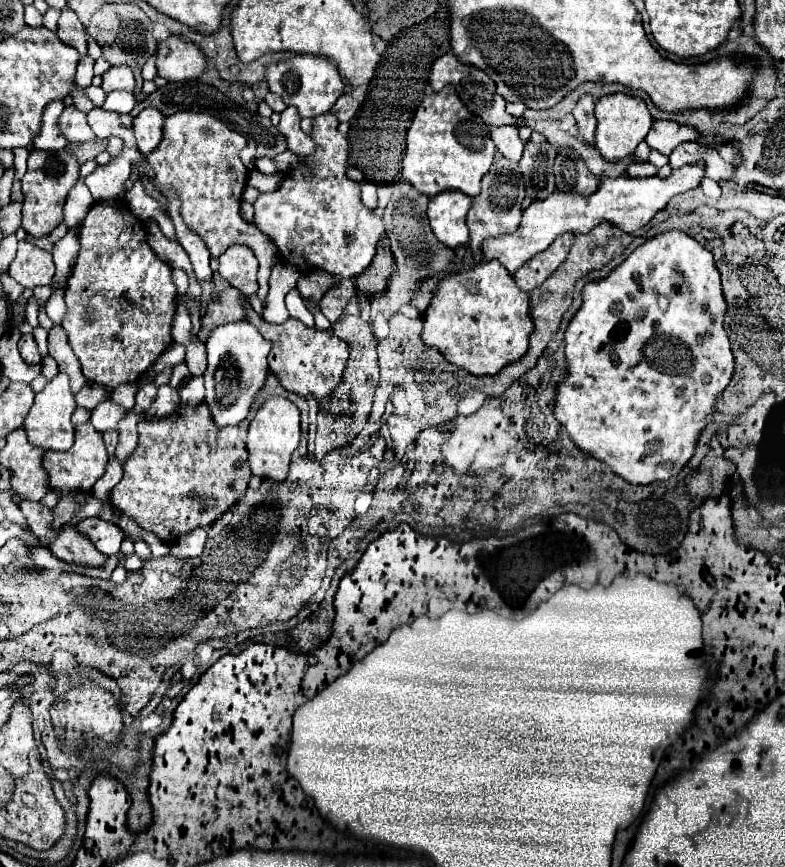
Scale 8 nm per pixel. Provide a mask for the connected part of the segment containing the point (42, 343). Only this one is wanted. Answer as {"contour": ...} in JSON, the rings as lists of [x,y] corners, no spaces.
{"contour":[[[40,325],[34,329],[34,339],[38,344],[38,350],[42,359],[48,355],[48,332]]]}

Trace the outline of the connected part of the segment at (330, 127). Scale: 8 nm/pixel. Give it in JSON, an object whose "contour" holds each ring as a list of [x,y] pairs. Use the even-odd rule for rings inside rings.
{"contour":[[[323,113],[321,117],[313,119],[313,131],[309,137],[315,143],[315,153],[307,157],[299,155],[297,165],[285,175],[285,181],[281,181],[273,193],[261,193],[253,203],[255,225],[273,239],[281,259],[299,271],[327,271],[333,277],[333,285],[339,285],[343,279],[357,277],[361,271],[365,271],[377,253],[377,243],[385,237],[381,217],[361,203],[359,183],[347,177],[347,169],[351,167],[349,141],[339,133],[337,127],[339,121],[333,117],[333,113]]]}

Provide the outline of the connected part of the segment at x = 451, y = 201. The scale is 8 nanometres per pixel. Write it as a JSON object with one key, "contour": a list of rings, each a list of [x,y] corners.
{"contour":[[[443,191],[429,201],[427,207],[429,223],[435,237],[443,245],[451,249],[467,245],[469,229],[465,223],[465,215],[469,207],[471,207],[471,199],[459,191]]]}

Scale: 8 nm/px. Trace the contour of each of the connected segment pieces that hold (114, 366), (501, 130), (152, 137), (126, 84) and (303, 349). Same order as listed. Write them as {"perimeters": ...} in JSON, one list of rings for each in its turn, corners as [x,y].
{"perimeters":[[[[95,203],[91,207],[91,211],[87,213],[83,225],[81,225],[81,231],[79,231],[79,241],[81,241],[81,249],[79,249],[79,255],[75,259],[75,265],[73,265],[73,271],[71,271],[71,277],[67,279],[67,287],[65,287],[65,305],[67,305],[67,313],[63,317],[63,323],[61,327],[65,329],[67,333],[67,341],[69,345],[73,347],[77,359],[81,361],[81,371],[83,375],[91,381],[91,383],[97,383],[97,385],[103,385],[107,389],[115,389],[117,385],[121,383],[135,383],[153,363],[155,359],[171,345],[171,321],[173,321],[173,315],[175,315],[175,297],[177,297],[177,287],[171,279],[171,267],[159,259],[155,255],[155,251],[149,247],[147,239],[145,239],[145,227],[143,227],[143,221],[139,221],[137,217],[133,217],[133,213],[127,209],[127,205],[109,205],[109,203]]],[[[495,127],[491,129],[491,137],[497,145],[497,151],[511,159],[511,161],[519,161],[521,153],[523,153],[523,143],[519,139],[519,129],[517,127]]],[[[143,109],[135,119],[133,119],[133,133],[137,137],[137,147],[139,151],[147,157],[157,149],[161,141],[161,129],[163,129],[163,115],[157,109]]],[[[121,65],[121,67],[111,67],[105,75],[103,75],[103,85],[101,85],[107,93],[115,91],[115,89],[125,89],[125,91],[133,91],[135,81],[131,75],[131,69]]],[[[249,309],[249,321],[261,331],[261,335],[273,343],[269,353],[269,367],[271,373],[279,379],[283,389],[293,391],[301,397],[313,397],[319,407],[325,405],[329,395],[341,383],[349,347],[345,341],[337,339],[331,331],[319,331],[315,327],[303,325],[299,319],[287,319],[283,325],[271,325],[263,321],[253,309]]]]}

